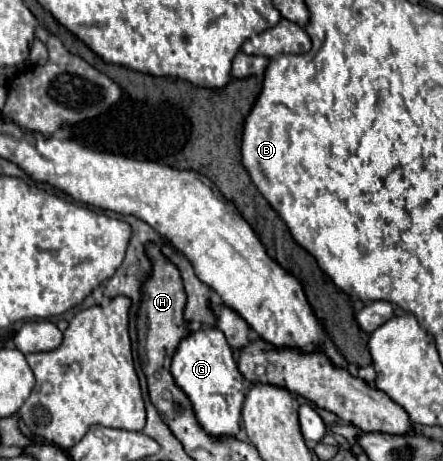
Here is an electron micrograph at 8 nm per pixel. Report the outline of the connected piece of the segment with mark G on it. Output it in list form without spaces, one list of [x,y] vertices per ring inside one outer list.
[[[209,327],[185,337],[173,355],[171,375],[175,379],[175,385],[181,387],[189,397],[195,417],[209,437],[221,441],[239,433],[241,407],[247,383],[245,377],[237,371],[233,349],[229,347],[225,335],[219,329]]]

